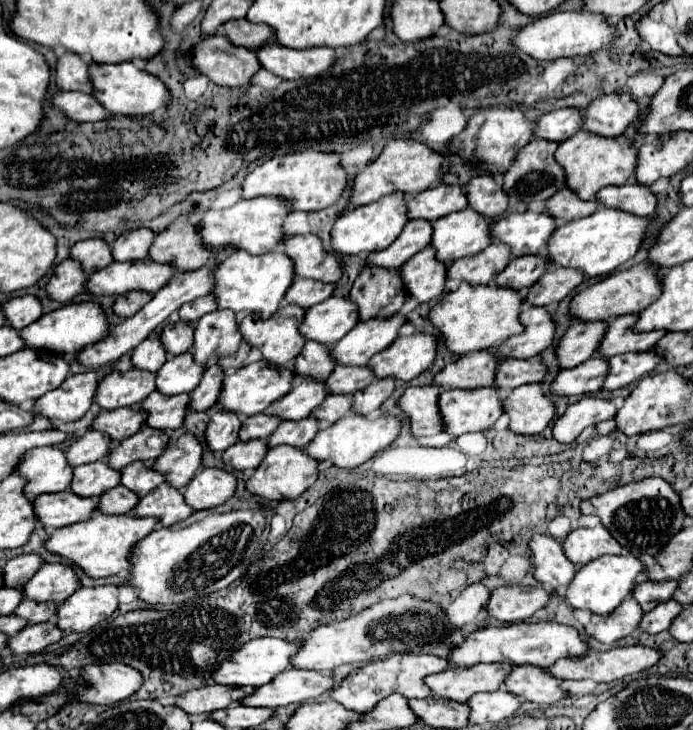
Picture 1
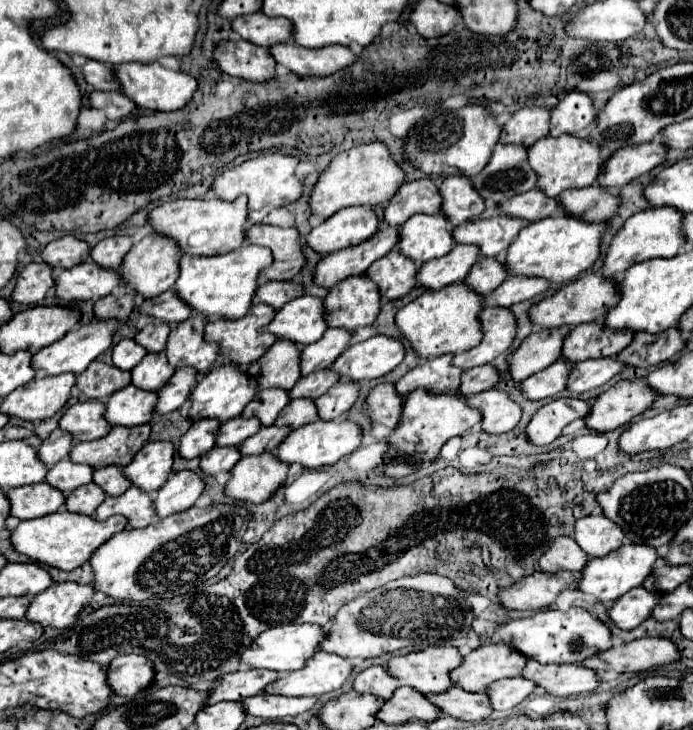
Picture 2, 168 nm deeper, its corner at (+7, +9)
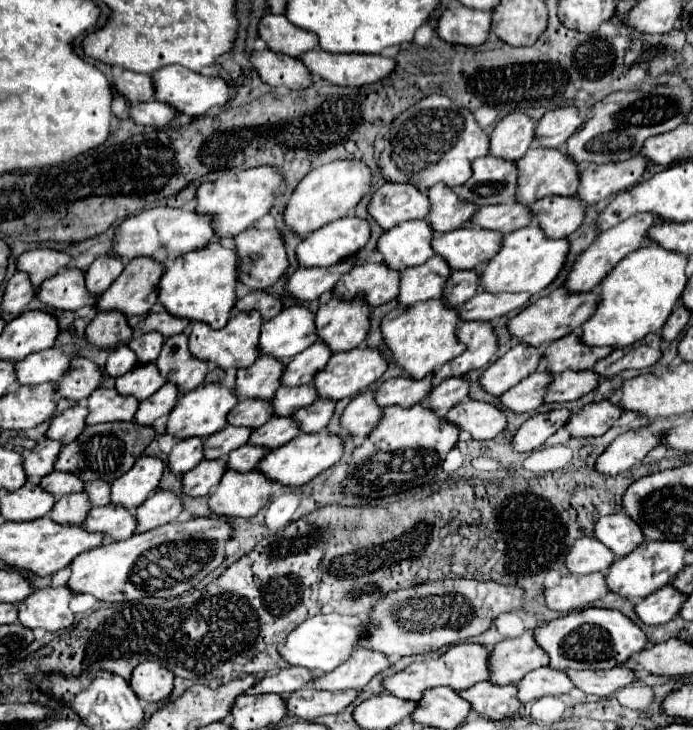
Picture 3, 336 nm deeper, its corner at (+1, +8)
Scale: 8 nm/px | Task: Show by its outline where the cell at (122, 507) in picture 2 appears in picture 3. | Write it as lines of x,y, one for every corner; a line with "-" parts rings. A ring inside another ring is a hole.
109,503
105,507
93,507
93,511
89,511
83,527
87,531
105,533
105,537
113,537
113,541
123,541
135,533
137,517
135,517
135,511
131,511
123,505

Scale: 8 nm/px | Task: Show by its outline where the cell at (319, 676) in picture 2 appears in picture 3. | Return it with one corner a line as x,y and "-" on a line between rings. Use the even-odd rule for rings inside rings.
357,647
351,657
341,663
331,673
319,673
313,681
317,691
343,691
343,689
361,689
365,687
373,675
389,667
389,659
381,653
365,651

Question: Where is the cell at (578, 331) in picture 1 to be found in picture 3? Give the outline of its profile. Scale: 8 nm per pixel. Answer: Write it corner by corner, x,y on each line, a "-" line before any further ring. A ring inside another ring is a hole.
517,343
511,347
501,359
497,359
481,377
481,385
485,391
493,395
503,395
521,379
537,371
537,365
543,359
543,351
539,347
531,347
525,343

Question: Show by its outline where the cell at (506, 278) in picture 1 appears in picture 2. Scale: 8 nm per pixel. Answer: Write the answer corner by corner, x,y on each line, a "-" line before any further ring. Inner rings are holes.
479,258
475,266
465,276
465,284
471,286
477,294
491,294
507,278
505,266
495,258

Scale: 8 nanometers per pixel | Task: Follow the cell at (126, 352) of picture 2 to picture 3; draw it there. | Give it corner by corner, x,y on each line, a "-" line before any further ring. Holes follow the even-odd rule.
121,345
115,351
111,351
111,355
107,359
107,365
105,365
105,371
107,371
107,375
117,379
117,377
125,375
127,371
131,371
135,365
137,365
135,351
129,349
127,345

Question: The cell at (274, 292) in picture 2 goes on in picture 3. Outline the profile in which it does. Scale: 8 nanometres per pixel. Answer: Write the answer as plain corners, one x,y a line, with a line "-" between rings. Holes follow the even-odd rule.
253,291
237,301
237,309
241,309
241,311
257,309
257,311
261,311
263,319
273,319
283,309
283,297
267,293
267,291

